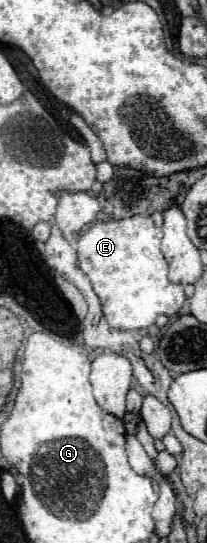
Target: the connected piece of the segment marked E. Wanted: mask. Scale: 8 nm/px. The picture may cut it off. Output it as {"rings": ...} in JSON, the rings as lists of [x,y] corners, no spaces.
{"rings":[[[149,215],[95,221],[81,233],[77,247],[79,269],[89,277],[111,327],[123,331],[143,329],[151,327],[157,315],[173,317],[181,311],[185,303],[183,285],[171,283],[167,277],[167,261],[159,249],[161,237],[163,231],[155,227]]]}

